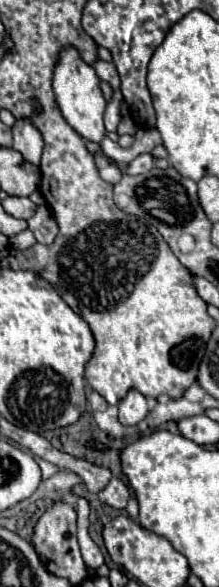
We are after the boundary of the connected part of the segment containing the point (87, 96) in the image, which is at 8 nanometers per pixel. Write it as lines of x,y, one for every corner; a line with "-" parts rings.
64,47
58,53
58,63
54,69
54,95
56,95
58,109
64,115
64,119
68,121
68,125
84,139
100,143
100,139
106,135
104,123
102,123
106,99
102,95
100,79
96,75
94,67
82,61
76,47

